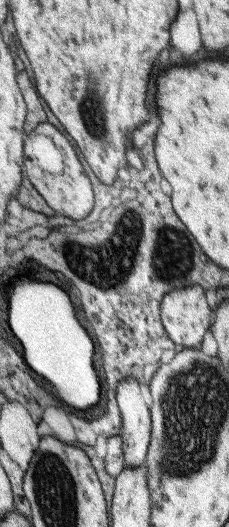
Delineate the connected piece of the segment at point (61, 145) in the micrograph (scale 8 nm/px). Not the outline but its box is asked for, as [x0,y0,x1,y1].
[24,122,93,220]

